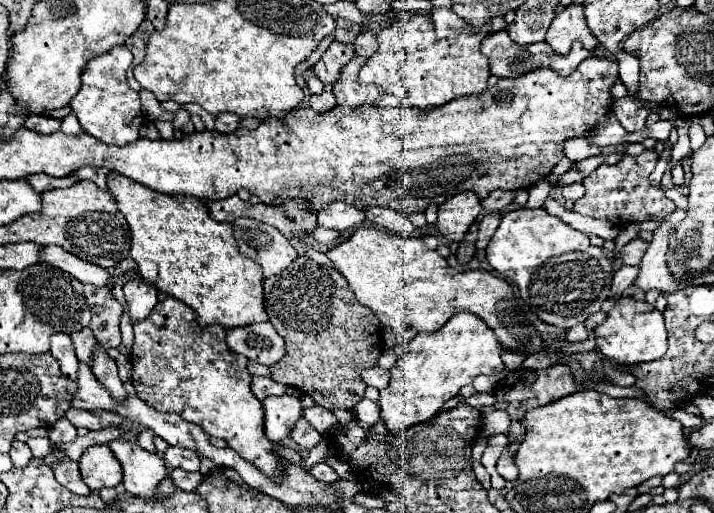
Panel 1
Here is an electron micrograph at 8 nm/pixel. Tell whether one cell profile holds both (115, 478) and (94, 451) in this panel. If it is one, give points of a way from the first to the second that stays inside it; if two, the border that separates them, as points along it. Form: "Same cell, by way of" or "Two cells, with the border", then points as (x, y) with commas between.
Same cell, by way of (104, 469)

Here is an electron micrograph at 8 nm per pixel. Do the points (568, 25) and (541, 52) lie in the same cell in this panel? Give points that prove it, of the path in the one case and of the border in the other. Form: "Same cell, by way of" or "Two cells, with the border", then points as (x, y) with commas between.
Two cells, with the border (545, 41), (560, 55), (569, 54), (575, 42), (580, 42), (580, 45), (583, 45), (587, 50), (593, 51)

